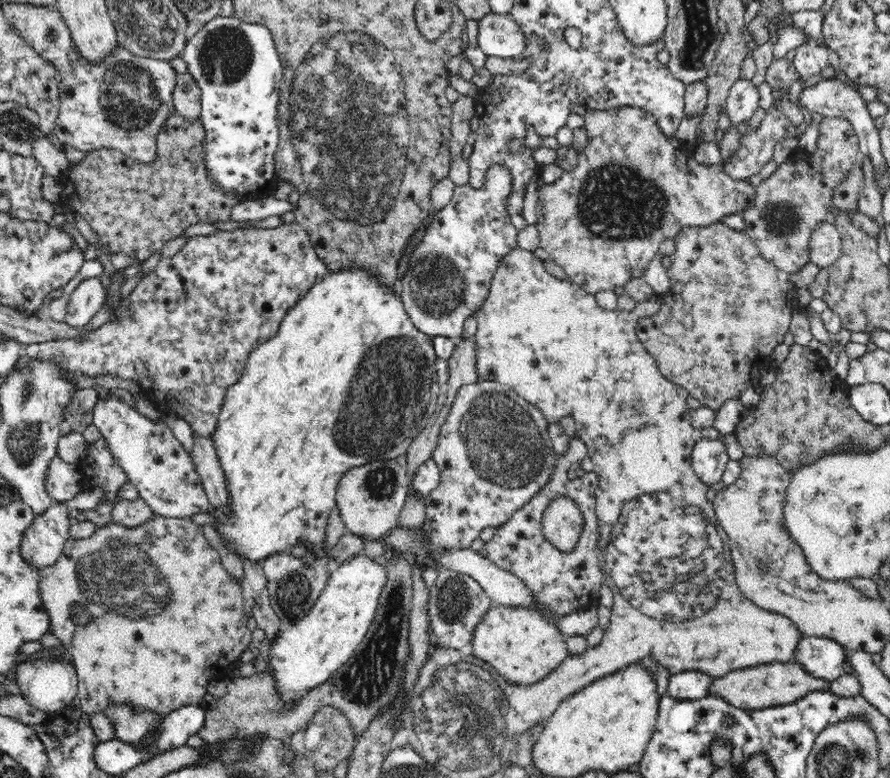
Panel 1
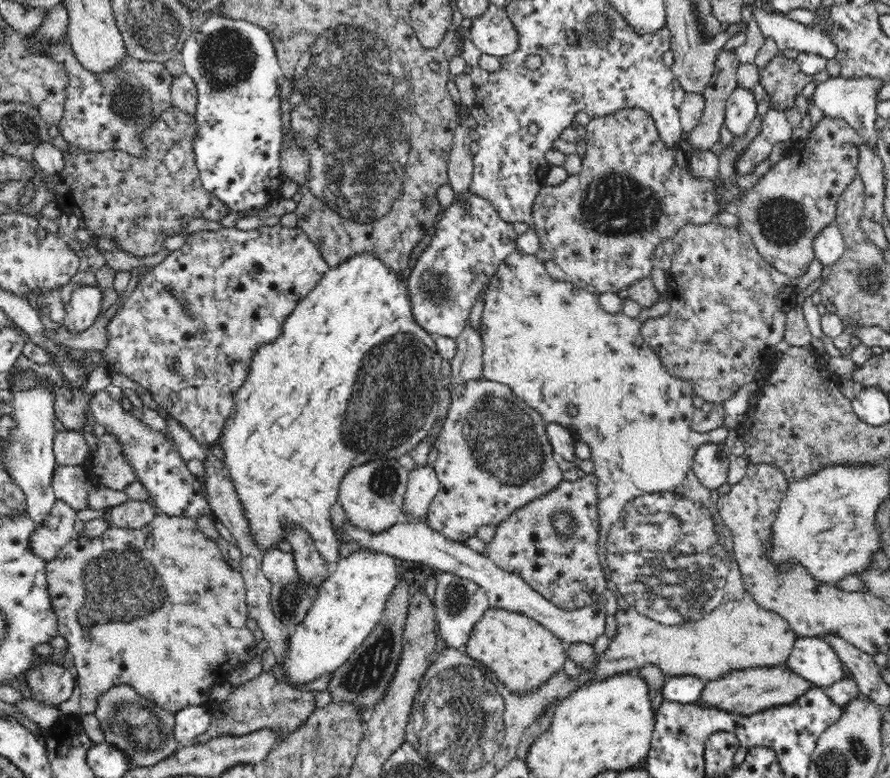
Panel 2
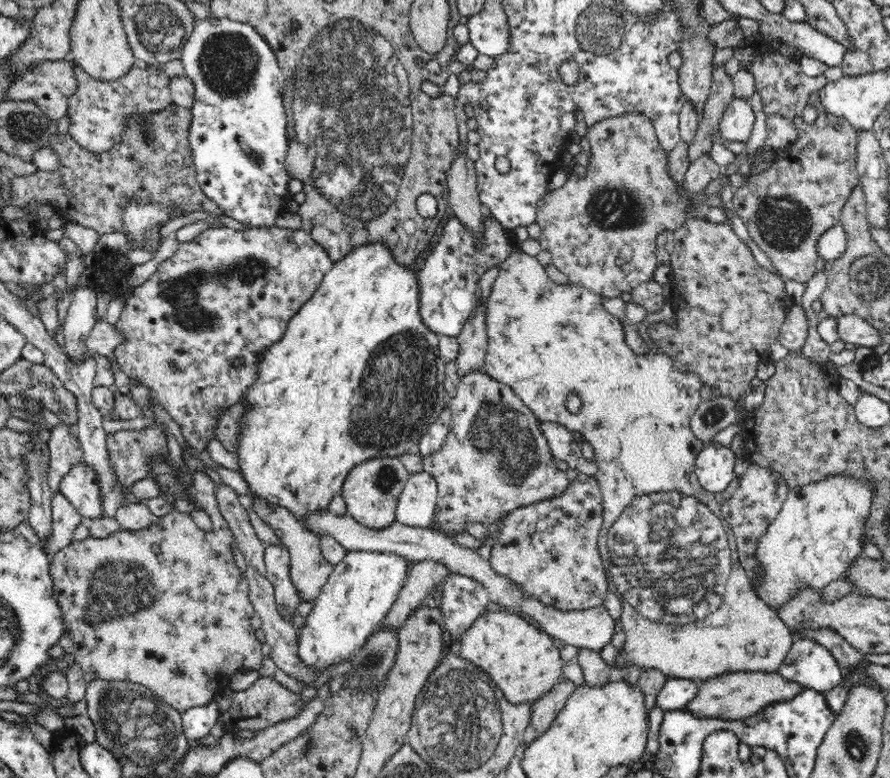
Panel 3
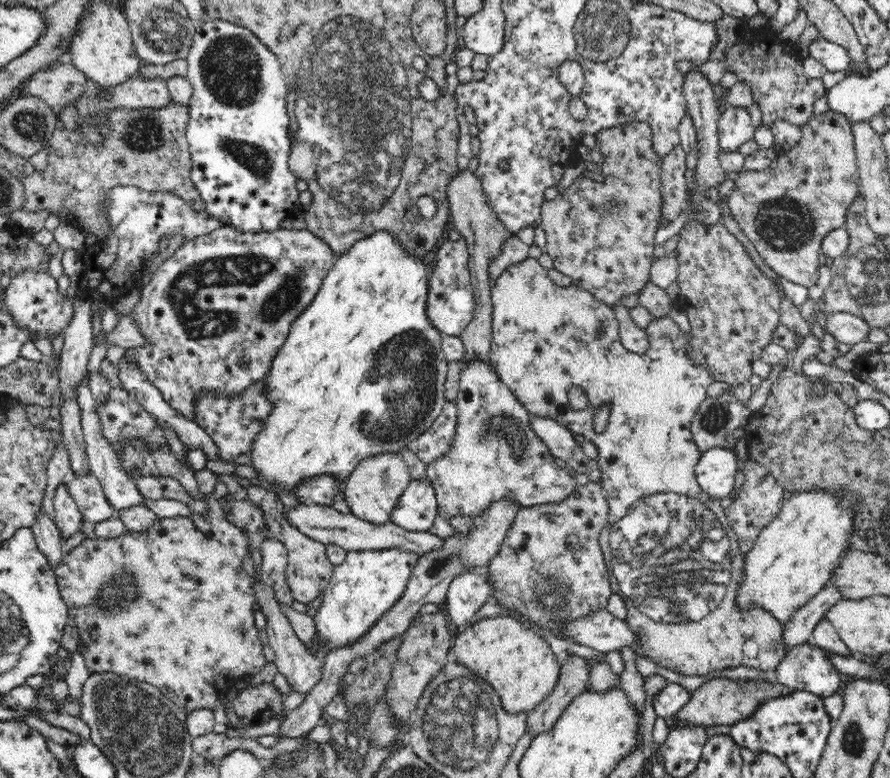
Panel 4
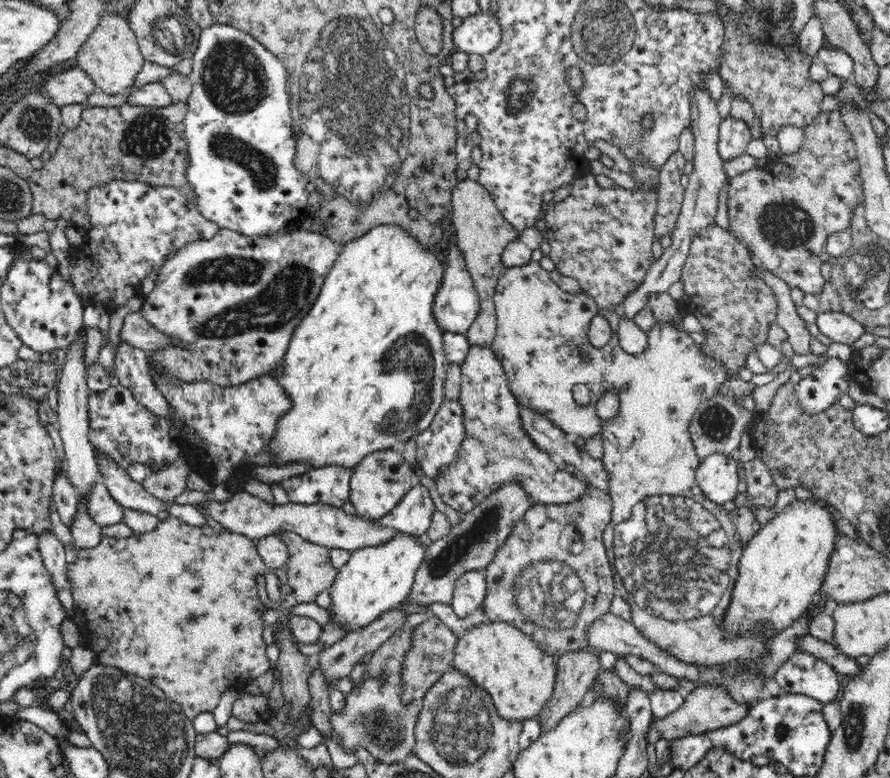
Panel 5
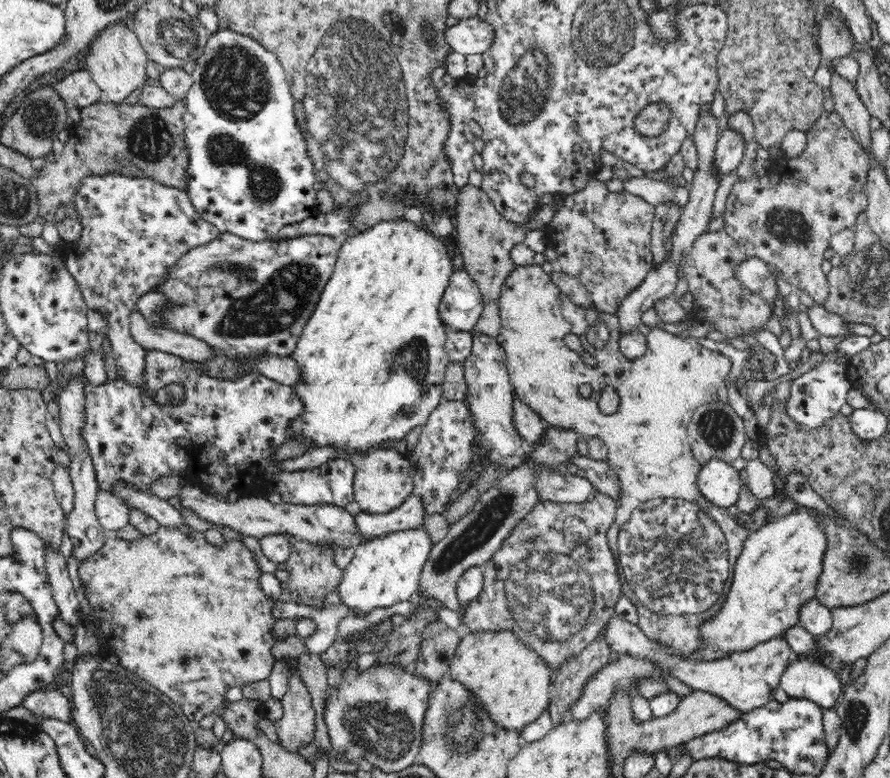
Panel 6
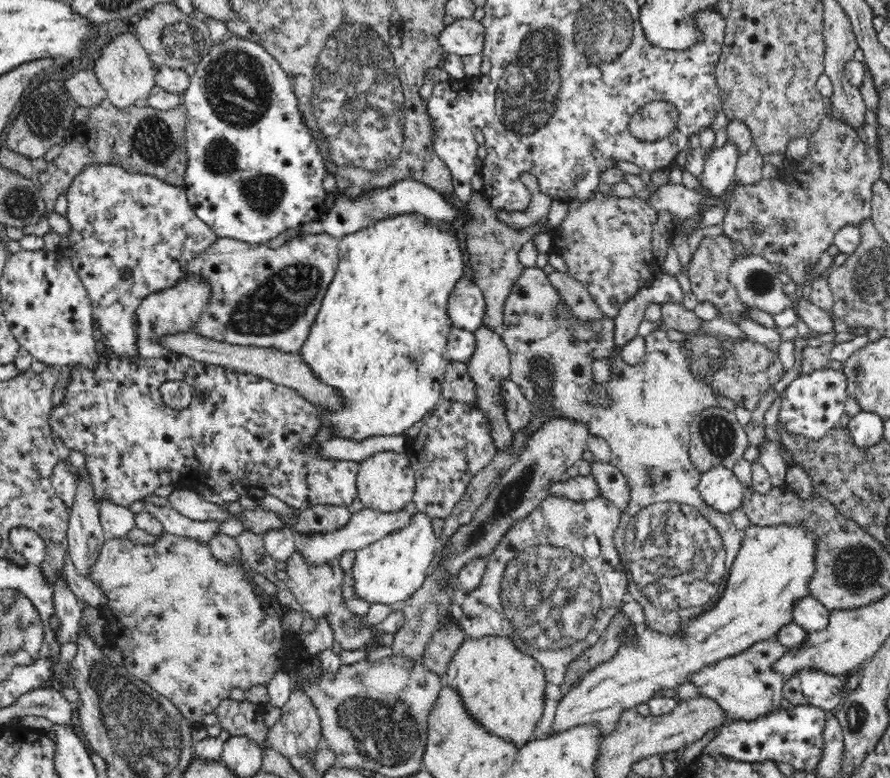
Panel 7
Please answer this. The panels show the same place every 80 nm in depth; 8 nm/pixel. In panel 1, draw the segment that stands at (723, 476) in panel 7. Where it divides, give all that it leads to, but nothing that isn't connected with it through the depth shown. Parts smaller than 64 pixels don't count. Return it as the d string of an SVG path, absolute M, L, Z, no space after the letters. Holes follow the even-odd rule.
M700 440L691 456L691 467L696 477L705 485L720 483L726 463L730 460L727 448L721 440Z

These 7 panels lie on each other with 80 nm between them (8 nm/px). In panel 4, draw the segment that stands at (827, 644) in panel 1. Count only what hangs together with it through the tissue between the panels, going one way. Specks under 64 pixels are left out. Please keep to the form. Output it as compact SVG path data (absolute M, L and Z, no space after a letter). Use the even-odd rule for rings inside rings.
M806 642L790 649L772 677L792 692L806 691L826 698L840 690L840 676L824 649Z

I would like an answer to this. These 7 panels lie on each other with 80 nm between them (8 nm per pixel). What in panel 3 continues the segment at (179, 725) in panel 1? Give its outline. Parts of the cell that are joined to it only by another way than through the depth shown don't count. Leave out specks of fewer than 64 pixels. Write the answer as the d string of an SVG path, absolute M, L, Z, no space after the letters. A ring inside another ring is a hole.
M215 701L206 706L189 708L181 714L184 736L196 740L210 734L212 726L216 724L220 715Z

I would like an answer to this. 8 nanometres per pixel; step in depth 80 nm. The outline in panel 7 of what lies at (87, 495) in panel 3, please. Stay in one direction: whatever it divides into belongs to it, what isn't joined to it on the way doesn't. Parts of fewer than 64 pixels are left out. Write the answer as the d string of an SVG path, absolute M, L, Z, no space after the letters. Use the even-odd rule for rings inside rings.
M110 501L99 502L99 519L107 537L124 538L135 526L135 515L128 507L118 506Z

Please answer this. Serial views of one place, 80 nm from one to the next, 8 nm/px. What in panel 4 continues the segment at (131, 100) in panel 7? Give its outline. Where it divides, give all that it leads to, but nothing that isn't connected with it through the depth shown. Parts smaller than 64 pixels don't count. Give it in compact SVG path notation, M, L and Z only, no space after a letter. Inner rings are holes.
M92 2L88 11L90 14L84 14L83 27L73 38L69 50L73 66L104 90L126 84L138 74L141 63L123 10L115 4Z

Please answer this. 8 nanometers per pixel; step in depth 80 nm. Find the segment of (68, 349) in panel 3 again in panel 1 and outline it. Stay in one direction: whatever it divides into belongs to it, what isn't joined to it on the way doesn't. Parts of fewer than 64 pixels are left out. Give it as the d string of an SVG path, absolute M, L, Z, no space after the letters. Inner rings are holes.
M98 277L79 279L67 302L65 321L72 327L84 327L90 324L96 312L107 300L104 286Z

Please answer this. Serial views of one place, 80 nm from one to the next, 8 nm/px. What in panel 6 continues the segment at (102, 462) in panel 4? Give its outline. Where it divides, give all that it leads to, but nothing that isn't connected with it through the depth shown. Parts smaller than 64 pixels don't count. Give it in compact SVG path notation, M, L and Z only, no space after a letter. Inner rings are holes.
M118 484L116 493L130 508L141 510L156 519L160 527L178 528L188 525L181 515L181 511L170 505L167 499L158 498L151 492L143 492L134 486L127 486L127 484Z

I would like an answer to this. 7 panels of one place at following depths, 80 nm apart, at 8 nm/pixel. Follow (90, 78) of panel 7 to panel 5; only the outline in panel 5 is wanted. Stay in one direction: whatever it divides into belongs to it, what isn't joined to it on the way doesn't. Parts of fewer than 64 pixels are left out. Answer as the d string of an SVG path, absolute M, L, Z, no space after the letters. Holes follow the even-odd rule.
M72 65L68 71L55 69L50 80L41 87L56 106L82 105L98 88L90 76Z

